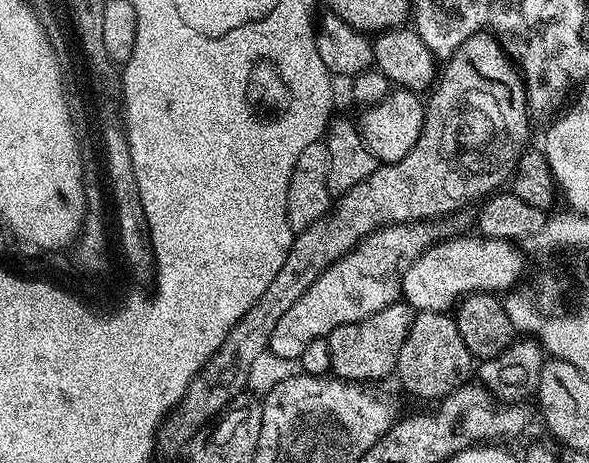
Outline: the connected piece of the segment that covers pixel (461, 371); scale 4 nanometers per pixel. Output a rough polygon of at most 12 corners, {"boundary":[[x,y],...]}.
{"boundary":[[419,311],[395,373],[416,398],[465,385],[474,359],[448,312]]}

